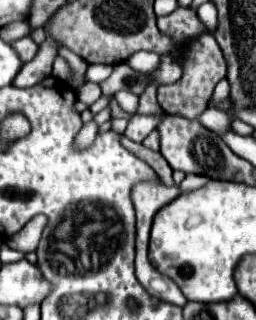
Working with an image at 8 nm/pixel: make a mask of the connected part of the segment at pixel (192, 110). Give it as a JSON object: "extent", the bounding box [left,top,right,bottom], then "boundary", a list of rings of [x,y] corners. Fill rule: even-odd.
{"extent":[158,34,228,120],"boundary":[[[202,34],[202,38],[192,42],[192,50],[188,50],[188,66],[184,66],[184,78],[168,86],[158,86],[158,102],[168,114],[178,114],[194,120],[198,114],[202,114],[208,108],[214,86],[226,76],[226,72],[228,64],[224,60],[218,42],[214,40],[212,34]]]}

